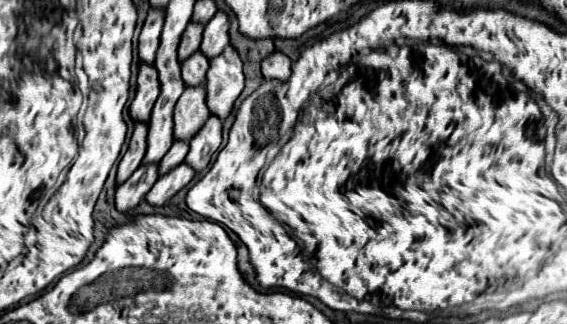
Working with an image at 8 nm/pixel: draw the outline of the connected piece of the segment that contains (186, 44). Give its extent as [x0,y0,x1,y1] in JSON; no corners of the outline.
[179,25,203,63]

